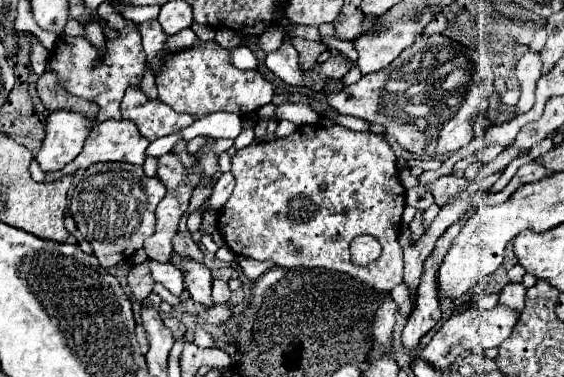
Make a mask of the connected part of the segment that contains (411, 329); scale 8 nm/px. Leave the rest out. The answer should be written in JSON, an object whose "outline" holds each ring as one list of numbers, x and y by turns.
{"outline":[[453,224,445,230,445,234,437,240,435,250,425,260,423,276,417,288,417,302,407,318,407,324,403,328,403,346,407,350,415,350,419,340,439,322,441,308,439,308,439,296,437,296,437,268,441,260,445,258,445,252,449,250,455,236,461,232,461,224]]}

